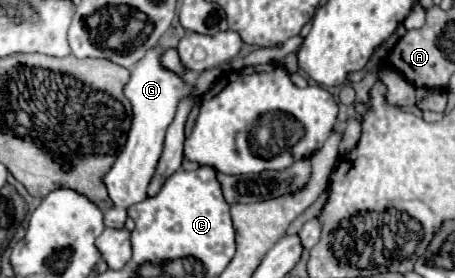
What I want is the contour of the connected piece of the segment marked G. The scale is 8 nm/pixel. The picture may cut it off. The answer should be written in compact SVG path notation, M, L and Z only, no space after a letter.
M151 48L151 52L147 52L147 56L143 56L143 60L139 60L139 64L131 70L131 80L125 84L123 90L133 106L133 122L131 122L131 132L127 136L127 144L119 154L119 158L115 160L111 172L107 172L107 180L105 180L109 196L115 204L115 208L105 212L107 228L117 228L117 230L123 228L127 220L127 208L147 198L147 186L159 162L167 126L173 122L177 104L185 96L183 80L173 72L161 68L159 54L161 54L159 48Z

